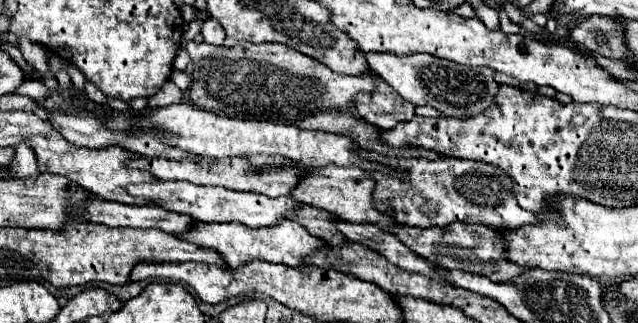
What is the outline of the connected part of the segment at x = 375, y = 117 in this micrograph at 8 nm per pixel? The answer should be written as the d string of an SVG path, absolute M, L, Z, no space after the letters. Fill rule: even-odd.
M383 79L377 81L377 89L371 93L359 93L353 101L359 117L381 129L393 129L399 121L411 121L415 105L401 96Z

